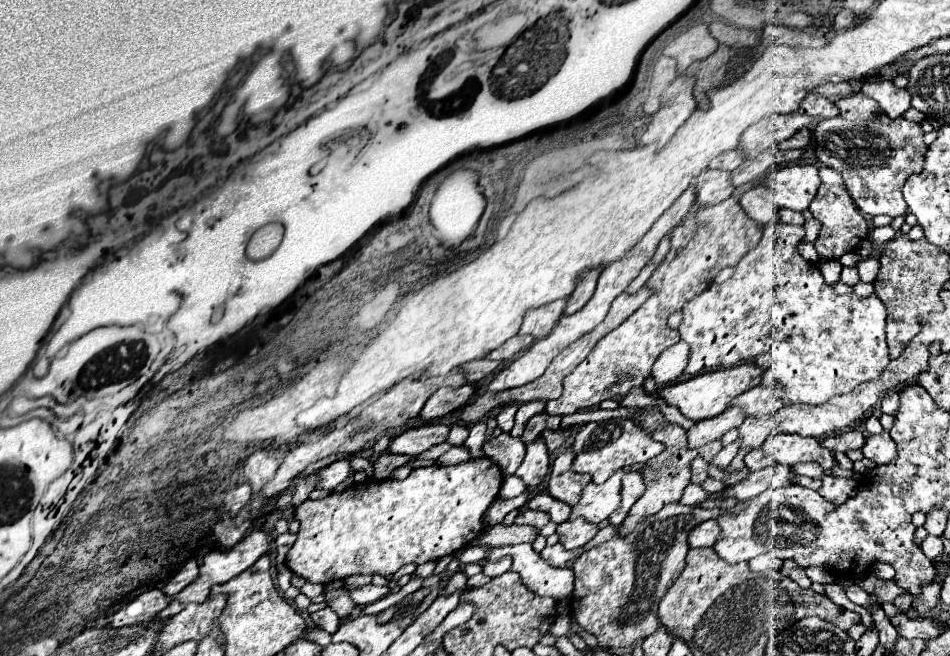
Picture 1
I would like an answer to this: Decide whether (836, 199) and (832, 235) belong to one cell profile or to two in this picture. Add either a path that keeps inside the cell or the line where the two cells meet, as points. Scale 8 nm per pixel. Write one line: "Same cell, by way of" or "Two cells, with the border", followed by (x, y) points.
Same cell, by way of (838, 218)

